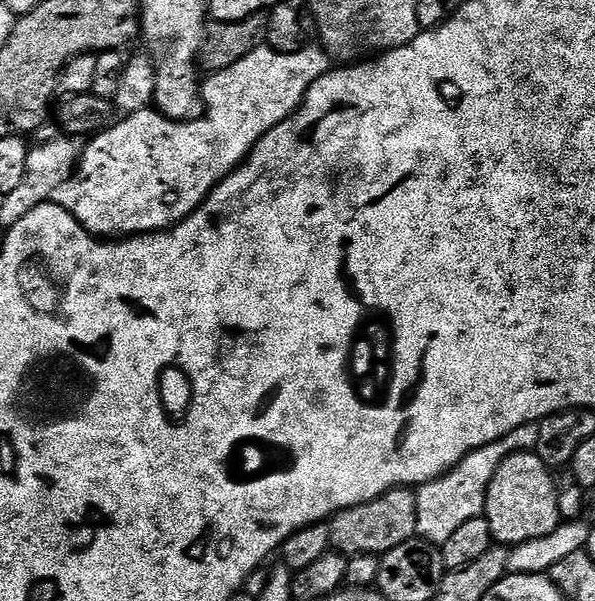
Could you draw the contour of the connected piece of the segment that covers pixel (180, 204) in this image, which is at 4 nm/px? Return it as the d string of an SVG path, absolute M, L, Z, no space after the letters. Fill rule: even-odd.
M315 44L305 47L301 52L293 52L292 54L282 54L270 48L260 48L249 52L249 56L237 60L237 64L229 64L229 68L214 71L208 77L211 79L208 82L206 79L202 83L201 89L205 109L200 117L192 118L190 122L174 122L172 118L166 118L158 110L148 108L127 117L120 117L118 121L108 126L107 129L100 130L98 134L88 141L91 142L88 146L84 145L82 147L81 157L78 166L75 167L75 173L72 174L69 181L61 184L61 188L57 188L53 199L54 205L65 208L90 234L94 234L100 240L118 240L120 238L130 238L137 234L156 234L159 230L169 230L171 227L176 226L177 223L184 222L208 198L213 192L215 185L221 180L225 180L251 155L251 149L259 143L261 138L268 134L274 126L284 122L302 104L304 98L307 97L307 89L321 76L325 76L327 71L332 69L332 66L332 59L328 58L326 50Z

